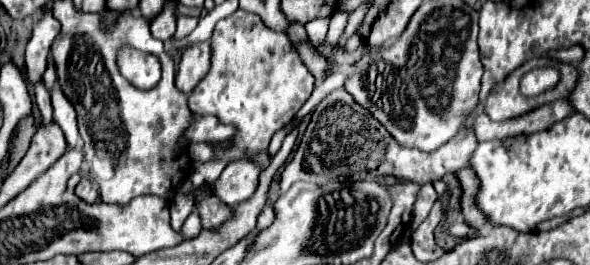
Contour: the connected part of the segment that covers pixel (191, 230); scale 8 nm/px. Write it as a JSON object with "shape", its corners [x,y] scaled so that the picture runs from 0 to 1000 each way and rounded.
{"shape":[[[329,789],[329,796],[319,811],[319,826],[312,834],[312,849],[308,849],[308,887],[312,887],[315,902],[322,902],[322,894],[332,894],[339,872],[342,872],[339,811],[336,811],[336,796]]]}

